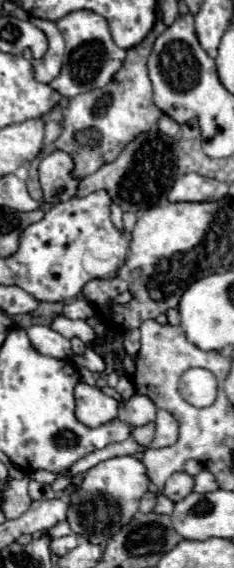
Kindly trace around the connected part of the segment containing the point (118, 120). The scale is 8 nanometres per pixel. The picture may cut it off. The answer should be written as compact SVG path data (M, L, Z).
M157 20L147 38L135 48L127 50L127 60L123 68L115 74L115 78L107 86L79 94L69 100L63 132L53 146L57 150L67 152L73 158L75 178L85 178L95 170L99 170L103 164L113 162L119 156L119 152L131 140L135 140L135 136L147 132L147 128L153 128L157 120L163 116L163 112L153 102L153 88L147 74L147 58L151 54L155 38L165 28L167 26L161 20Z

